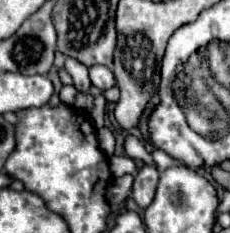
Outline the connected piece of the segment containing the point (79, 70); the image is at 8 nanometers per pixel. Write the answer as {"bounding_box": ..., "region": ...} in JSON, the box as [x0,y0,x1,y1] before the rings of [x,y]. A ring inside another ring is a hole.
{"bounding_box":[65,58,91,94],"region":[[[67,58],[67,60],[65,60],[65,70],[71,74],[77,92],[81,92],[81,94],[89,94],[91,80],[89,80],[89,72],[87,72],[87,68],[85,68],[83,64],[79,64],[77,60]]]}

